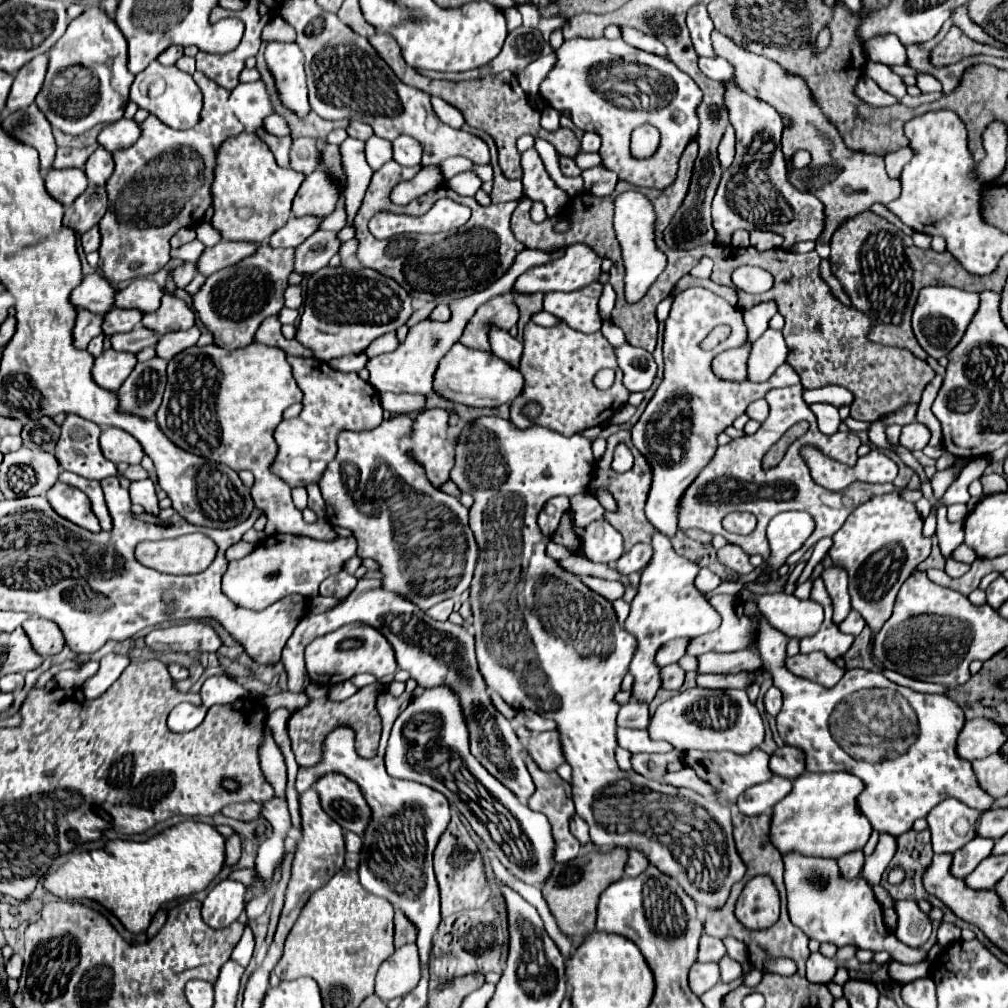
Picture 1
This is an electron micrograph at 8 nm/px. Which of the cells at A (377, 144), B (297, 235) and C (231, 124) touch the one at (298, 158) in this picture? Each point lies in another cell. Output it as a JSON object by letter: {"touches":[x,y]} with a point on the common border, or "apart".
{"A":"apart","B":"apart","C":"apart"}

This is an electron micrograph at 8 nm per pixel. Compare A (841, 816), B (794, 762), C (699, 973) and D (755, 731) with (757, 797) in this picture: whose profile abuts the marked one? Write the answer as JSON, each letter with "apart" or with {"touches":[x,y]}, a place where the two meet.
{"A":{"touches":[785,796]},"B":{"touches":[783,776]},"C":"apart","D":"apart"}

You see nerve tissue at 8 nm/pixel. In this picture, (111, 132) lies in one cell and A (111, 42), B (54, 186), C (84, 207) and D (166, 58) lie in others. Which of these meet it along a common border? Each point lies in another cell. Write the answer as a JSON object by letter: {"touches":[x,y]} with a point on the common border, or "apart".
{"A":{"touches":[112,122]},"B":"apart","C":"apart","D":"apart"}

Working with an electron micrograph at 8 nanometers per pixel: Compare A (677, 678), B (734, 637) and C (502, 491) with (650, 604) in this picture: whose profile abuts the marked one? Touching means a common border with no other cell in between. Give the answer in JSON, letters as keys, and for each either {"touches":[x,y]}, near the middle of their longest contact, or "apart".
{"A":{"touches":[661,677]},"B":{"touches":[716,612]},"C":{"touches":[635,643]}}

